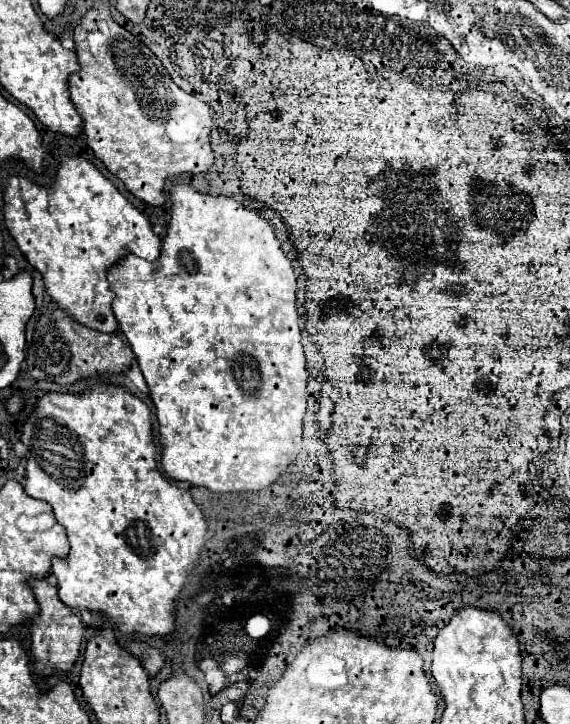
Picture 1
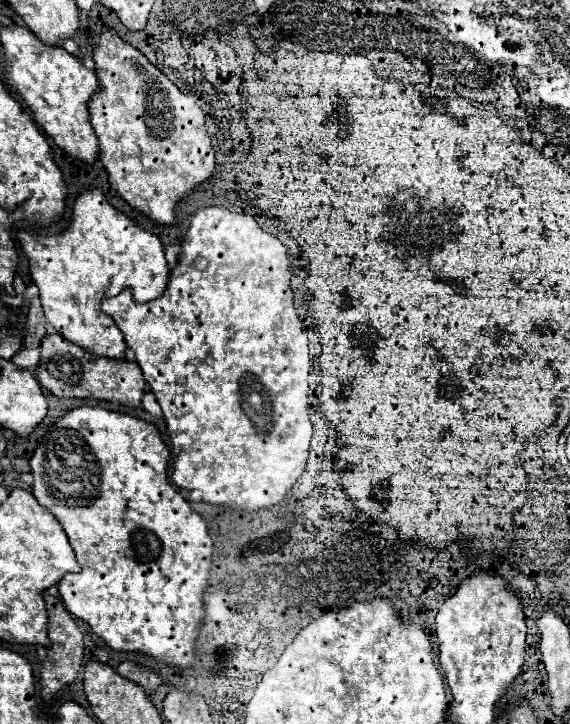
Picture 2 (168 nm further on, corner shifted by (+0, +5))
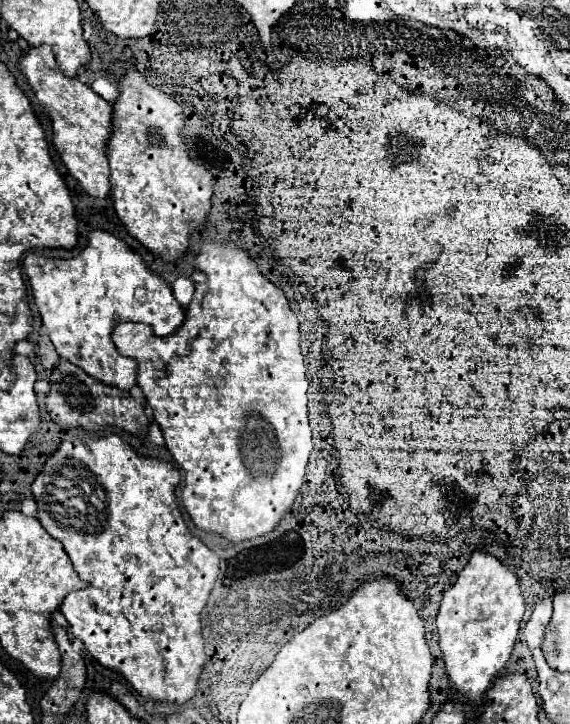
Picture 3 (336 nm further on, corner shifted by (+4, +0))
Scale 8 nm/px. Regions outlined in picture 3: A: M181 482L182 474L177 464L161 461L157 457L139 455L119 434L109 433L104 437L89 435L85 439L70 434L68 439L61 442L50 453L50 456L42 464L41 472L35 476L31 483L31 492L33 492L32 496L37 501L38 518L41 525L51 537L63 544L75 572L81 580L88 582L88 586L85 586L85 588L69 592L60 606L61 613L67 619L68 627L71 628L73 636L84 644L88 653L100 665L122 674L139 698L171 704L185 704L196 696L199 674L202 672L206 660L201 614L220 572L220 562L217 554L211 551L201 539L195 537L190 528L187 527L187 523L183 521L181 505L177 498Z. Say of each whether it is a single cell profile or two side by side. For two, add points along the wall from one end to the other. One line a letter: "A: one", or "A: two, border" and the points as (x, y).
A: one

